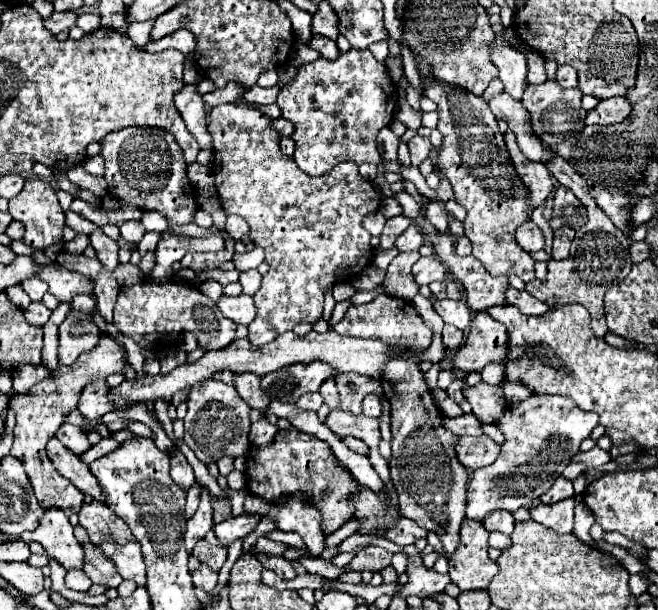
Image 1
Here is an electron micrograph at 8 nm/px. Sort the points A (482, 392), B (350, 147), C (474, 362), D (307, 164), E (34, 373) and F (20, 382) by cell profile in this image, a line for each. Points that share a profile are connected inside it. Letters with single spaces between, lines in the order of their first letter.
A
B D
C
E F

